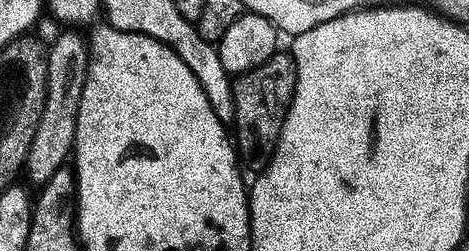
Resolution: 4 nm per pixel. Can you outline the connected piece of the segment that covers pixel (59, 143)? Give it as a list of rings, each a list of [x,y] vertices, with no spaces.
[[[69,29],[66,35],[56,39],[50,46],[48,57],[47,101],[44,105],[43,118],[39,130],[32,142],[31,153],[28,154],[25,175],[37,187],[42,187],[50,181],[55,173],[64,170],[67,159],[72,158],[76,150],[79,105],[83,97],[89,76],[89,46],[88,42],[76,35],[76,30]]]

